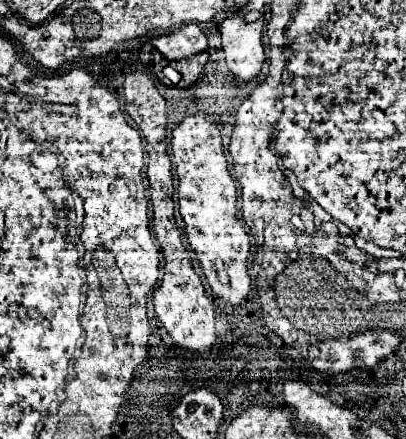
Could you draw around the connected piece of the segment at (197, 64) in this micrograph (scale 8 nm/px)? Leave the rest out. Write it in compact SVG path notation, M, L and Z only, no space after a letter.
M200 52L196 56L190 56L190 58L184 58L184 60L172 60L170 66L182 74L182 80L176 86L178 88L192 86L198 80L198 76L200 76L206 60L208 60L208 52Z

